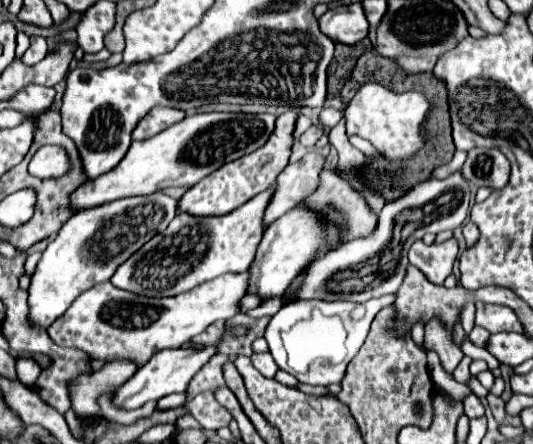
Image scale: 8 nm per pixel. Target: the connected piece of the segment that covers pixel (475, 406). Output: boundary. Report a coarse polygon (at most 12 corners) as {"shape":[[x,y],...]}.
{"shape":[[475,394],[463,400],[465,416],[481,418],[485,414]]}

